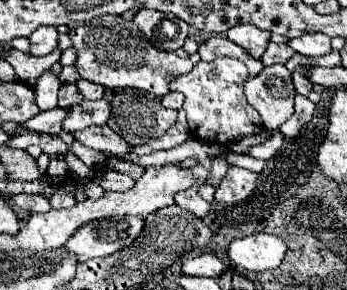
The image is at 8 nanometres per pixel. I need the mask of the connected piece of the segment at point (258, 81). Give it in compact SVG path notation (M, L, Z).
M283 64L263 68L259 76L245 82L247 102L259 112L265 128L277 130L293 116L295 88L291 72Z

